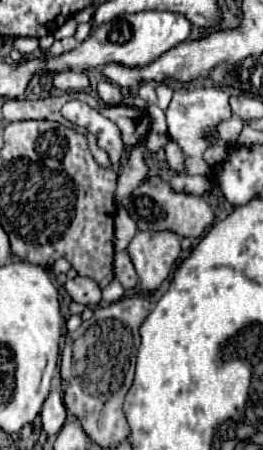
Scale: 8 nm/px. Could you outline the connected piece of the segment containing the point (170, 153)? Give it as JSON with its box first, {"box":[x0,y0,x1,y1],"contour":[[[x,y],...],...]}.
{"box":[165,140,183,172],"contour":[[[171,140],[165,144],[165,160],[171,166],[171,170],[183,172],[183,154],[181,154],[179,146],[175,142],[171,142]]]}

